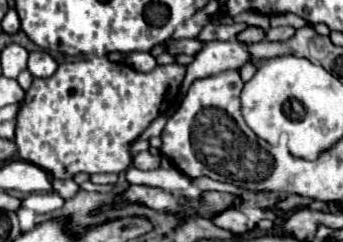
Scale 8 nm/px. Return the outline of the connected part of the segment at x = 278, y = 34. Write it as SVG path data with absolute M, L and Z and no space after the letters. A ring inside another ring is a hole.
M278 26L278 28L268 28L266 30L266 38L268 40L288 40L290 36L294 36L294 28L292 26Z

